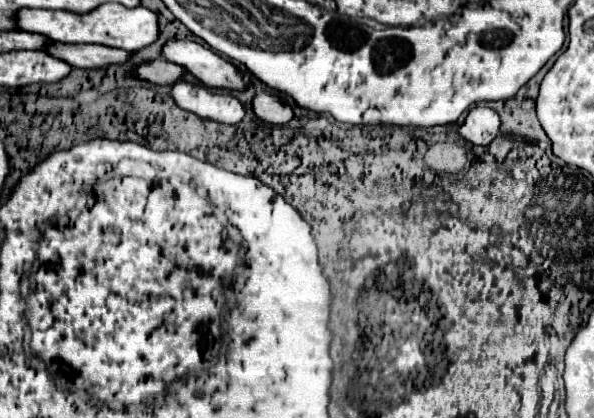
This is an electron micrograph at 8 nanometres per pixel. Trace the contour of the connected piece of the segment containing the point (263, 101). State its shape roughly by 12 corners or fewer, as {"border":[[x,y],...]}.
{"border":[[263,92],[253,98],[259,120],[287,124],[293,108],[275,94]]}

